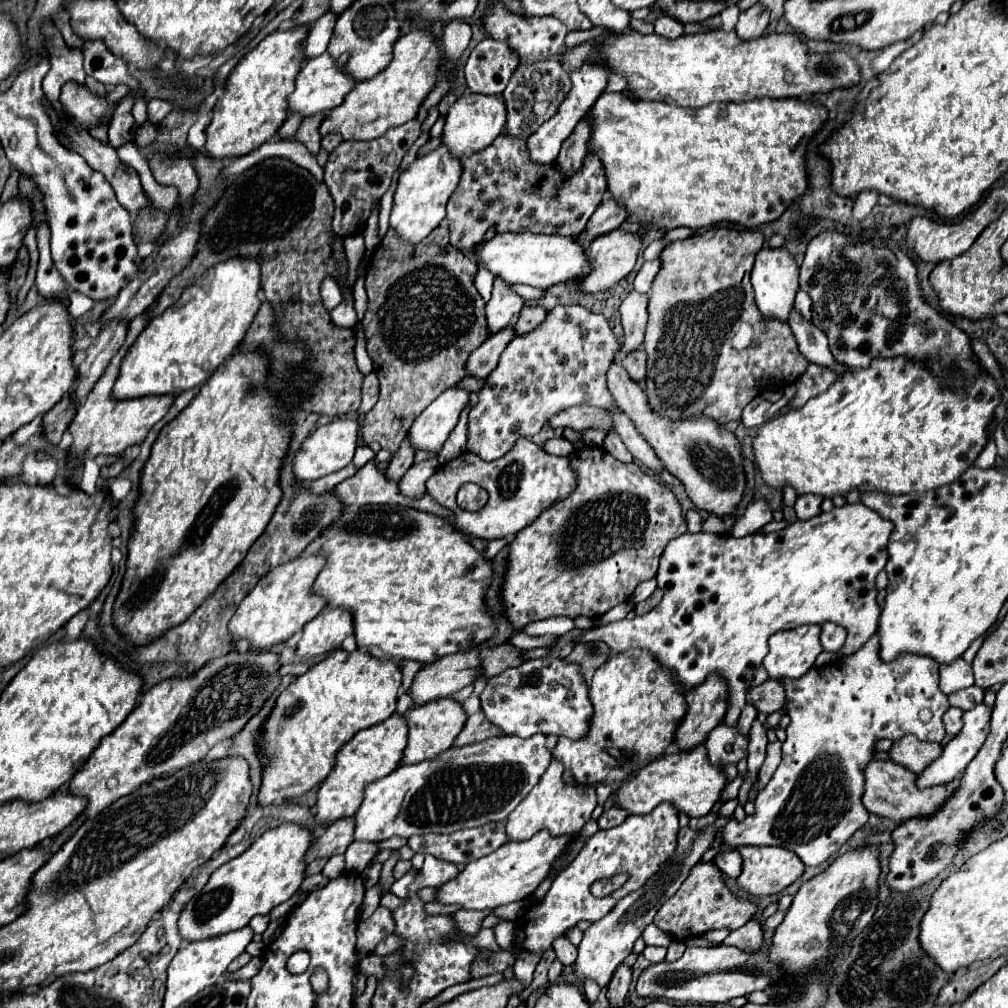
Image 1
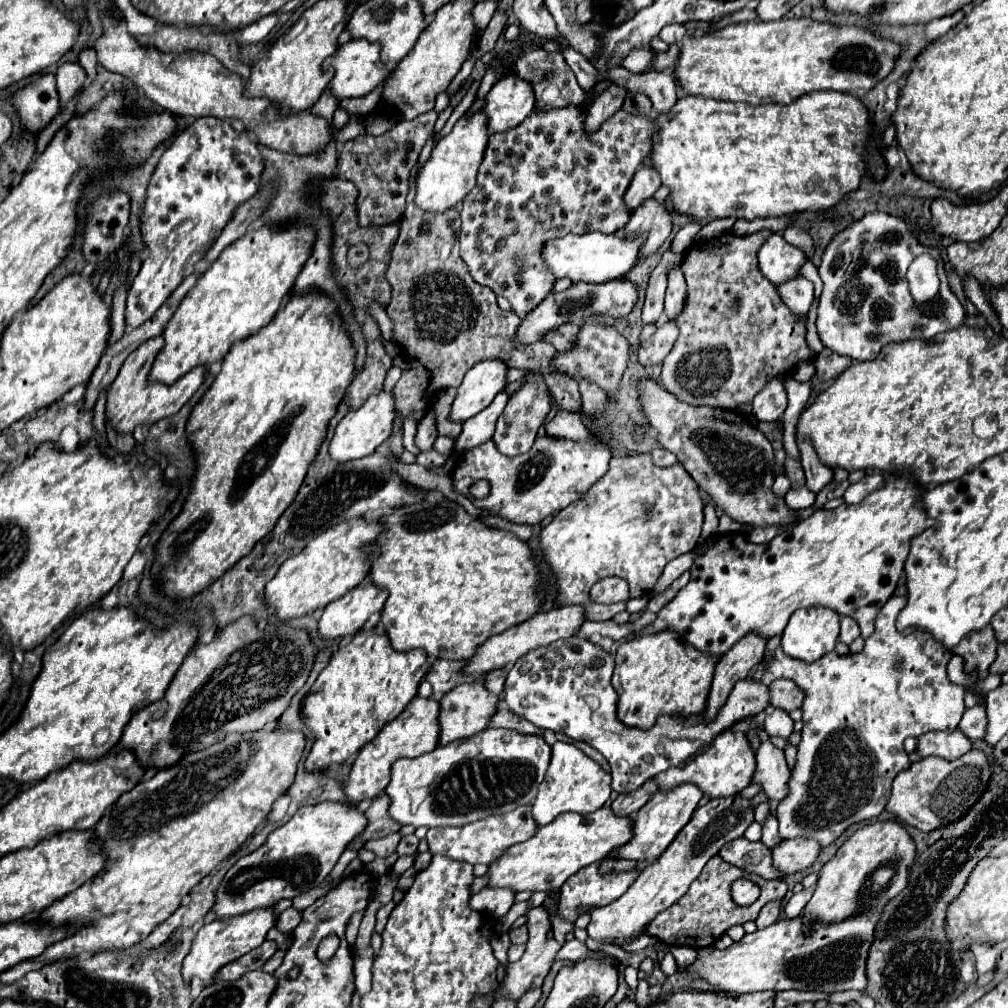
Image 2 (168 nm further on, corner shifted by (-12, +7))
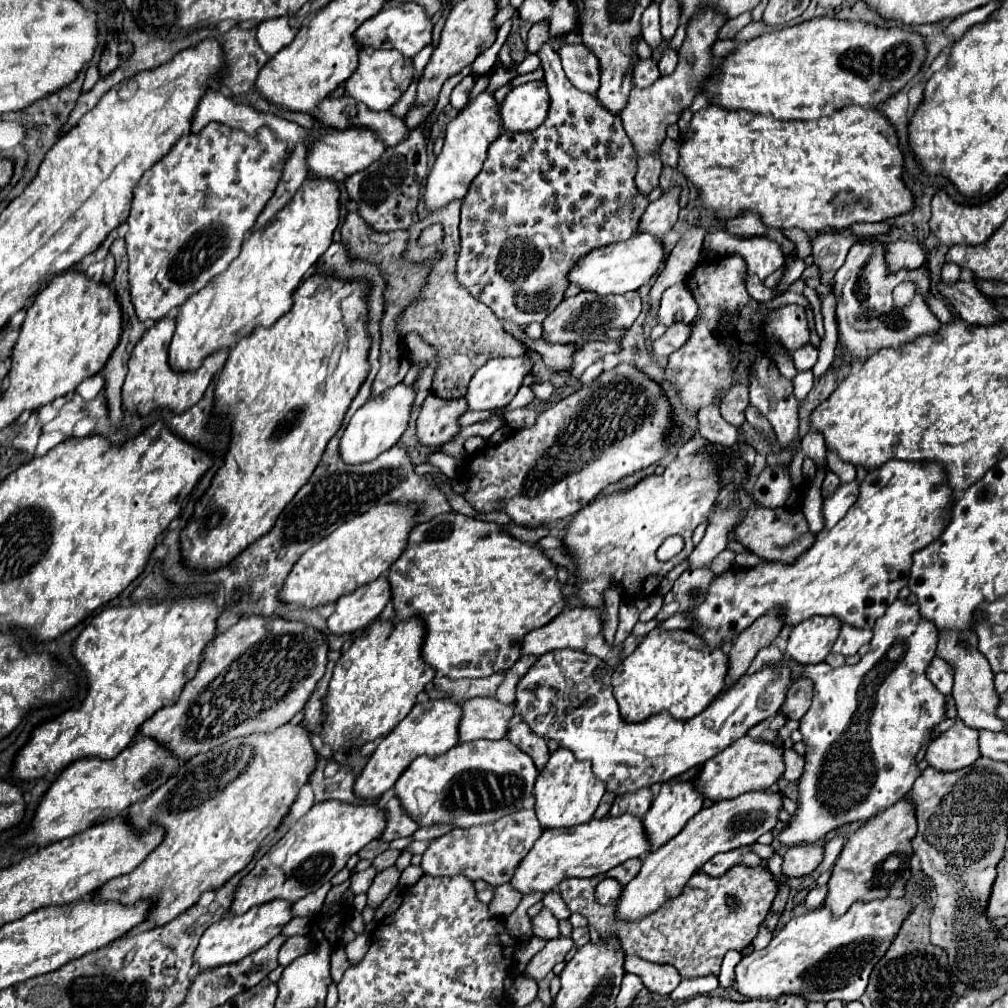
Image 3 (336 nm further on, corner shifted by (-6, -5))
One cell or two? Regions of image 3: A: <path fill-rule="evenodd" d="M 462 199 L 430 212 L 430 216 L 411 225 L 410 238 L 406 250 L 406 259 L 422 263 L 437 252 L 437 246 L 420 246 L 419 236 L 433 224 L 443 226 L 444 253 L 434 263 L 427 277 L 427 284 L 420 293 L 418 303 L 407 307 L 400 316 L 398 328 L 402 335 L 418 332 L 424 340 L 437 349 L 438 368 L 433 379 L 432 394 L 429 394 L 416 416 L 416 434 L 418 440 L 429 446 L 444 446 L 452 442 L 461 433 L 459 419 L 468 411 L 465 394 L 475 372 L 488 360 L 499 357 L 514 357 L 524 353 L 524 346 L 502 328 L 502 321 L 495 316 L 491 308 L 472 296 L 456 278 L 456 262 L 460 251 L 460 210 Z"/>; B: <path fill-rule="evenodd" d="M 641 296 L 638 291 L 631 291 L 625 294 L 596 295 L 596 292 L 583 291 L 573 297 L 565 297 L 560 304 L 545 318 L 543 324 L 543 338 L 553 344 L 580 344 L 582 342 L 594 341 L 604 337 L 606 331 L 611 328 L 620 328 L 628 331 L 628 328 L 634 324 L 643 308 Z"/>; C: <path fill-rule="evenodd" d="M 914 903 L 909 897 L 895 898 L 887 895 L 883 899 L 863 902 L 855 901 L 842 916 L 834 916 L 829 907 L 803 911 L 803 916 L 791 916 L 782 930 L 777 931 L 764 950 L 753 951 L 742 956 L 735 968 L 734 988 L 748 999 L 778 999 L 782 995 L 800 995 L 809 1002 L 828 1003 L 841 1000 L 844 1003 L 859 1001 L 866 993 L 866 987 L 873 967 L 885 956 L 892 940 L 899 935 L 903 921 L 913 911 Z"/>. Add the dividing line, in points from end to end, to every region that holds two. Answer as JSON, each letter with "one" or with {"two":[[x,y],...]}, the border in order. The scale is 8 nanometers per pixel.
{"A":{"two":[[432,393],[444,399],[463,397]]},"B":"one","C":"one"}

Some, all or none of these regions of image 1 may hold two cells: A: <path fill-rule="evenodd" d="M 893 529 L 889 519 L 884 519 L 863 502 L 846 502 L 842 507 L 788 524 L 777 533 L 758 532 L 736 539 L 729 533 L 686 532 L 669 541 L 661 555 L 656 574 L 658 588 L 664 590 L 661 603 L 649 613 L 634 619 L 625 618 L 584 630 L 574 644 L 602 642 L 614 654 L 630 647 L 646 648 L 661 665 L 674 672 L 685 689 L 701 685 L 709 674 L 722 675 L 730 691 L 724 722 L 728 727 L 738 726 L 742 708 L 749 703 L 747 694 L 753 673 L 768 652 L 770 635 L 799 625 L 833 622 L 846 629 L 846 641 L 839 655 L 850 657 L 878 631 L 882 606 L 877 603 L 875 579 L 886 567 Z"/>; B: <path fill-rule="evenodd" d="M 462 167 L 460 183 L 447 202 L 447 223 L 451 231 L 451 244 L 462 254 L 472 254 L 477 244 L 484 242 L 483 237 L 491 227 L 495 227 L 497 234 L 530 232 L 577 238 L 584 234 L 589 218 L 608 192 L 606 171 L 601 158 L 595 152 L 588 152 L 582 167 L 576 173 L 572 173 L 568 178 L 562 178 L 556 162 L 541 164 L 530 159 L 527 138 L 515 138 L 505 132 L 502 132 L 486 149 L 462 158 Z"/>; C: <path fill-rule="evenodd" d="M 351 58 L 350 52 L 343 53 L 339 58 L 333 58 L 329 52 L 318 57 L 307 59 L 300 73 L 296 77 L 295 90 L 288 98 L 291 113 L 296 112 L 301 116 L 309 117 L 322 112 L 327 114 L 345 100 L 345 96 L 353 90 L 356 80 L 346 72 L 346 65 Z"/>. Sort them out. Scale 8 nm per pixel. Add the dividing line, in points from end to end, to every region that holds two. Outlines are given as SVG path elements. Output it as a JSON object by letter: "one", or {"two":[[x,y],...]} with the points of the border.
{"A":"one","B":"one","C":"one"}

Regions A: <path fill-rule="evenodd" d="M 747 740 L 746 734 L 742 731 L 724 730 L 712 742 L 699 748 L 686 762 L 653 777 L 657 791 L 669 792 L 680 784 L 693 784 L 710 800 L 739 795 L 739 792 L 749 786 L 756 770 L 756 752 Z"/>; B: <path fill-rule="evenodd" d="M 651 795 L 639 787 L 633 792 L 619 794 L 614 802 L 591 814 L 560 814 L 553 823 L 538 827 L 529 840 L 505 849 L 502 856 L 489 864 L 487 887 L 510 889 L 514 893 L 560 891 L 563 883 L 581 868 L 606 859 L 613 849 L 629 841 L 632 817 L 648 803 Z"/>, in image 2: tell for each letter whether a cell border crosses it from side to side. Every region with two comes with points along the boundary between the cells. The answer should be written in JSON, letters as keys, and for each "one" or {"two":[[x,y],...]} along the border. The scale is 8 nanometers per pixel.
{"A":"one","B":{"two":[[609,804],[610,809],[616,815],[631,817]]}}

